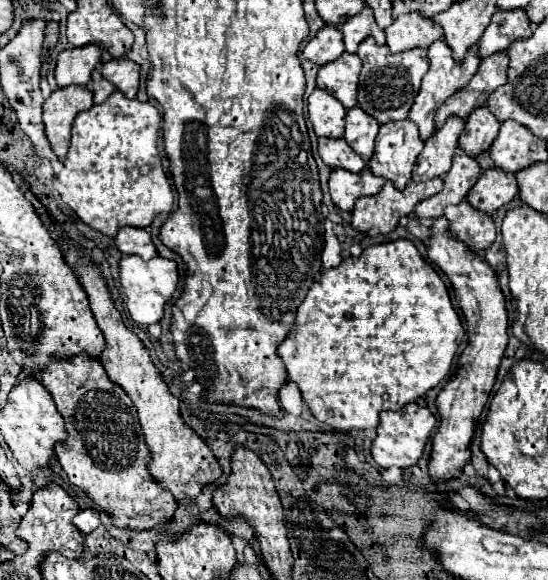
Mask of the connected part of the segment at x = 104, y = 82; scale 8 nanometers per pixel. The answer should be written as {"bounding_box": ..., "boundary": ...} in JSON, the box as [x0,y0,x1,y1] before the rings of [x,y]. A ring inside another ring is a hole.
{"bounding_box":[90,71,116,103],"boundary":[[[94,71],[94,73],[92,73],[90,89],[92,89],[92,93],[94,93],[94,103],[102,103],[108,95],[112,95],[112,93],[116,91],[116,87],[114,87],[108,79],[104,79],[104,77],[100,75],[100,71]]]}

